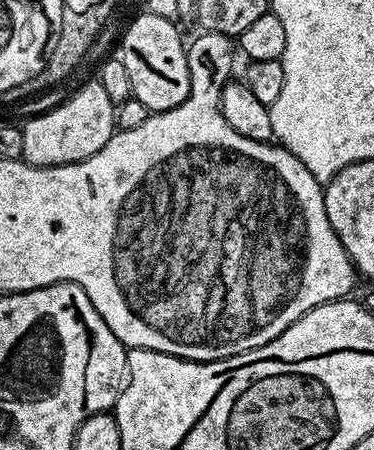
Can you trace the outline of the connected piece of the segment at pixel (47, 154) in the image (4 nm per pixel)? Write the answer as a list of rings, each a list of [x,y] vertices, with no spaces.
[[[91,82],[80,92],[75,92],[64,104],[32,118],[23,129],[23,159],[36,168],[48,168],[58,164],[72,164],[89,158],[109,142],[117,129],[115,110],[117,105],[105,94],[105,86]]]

